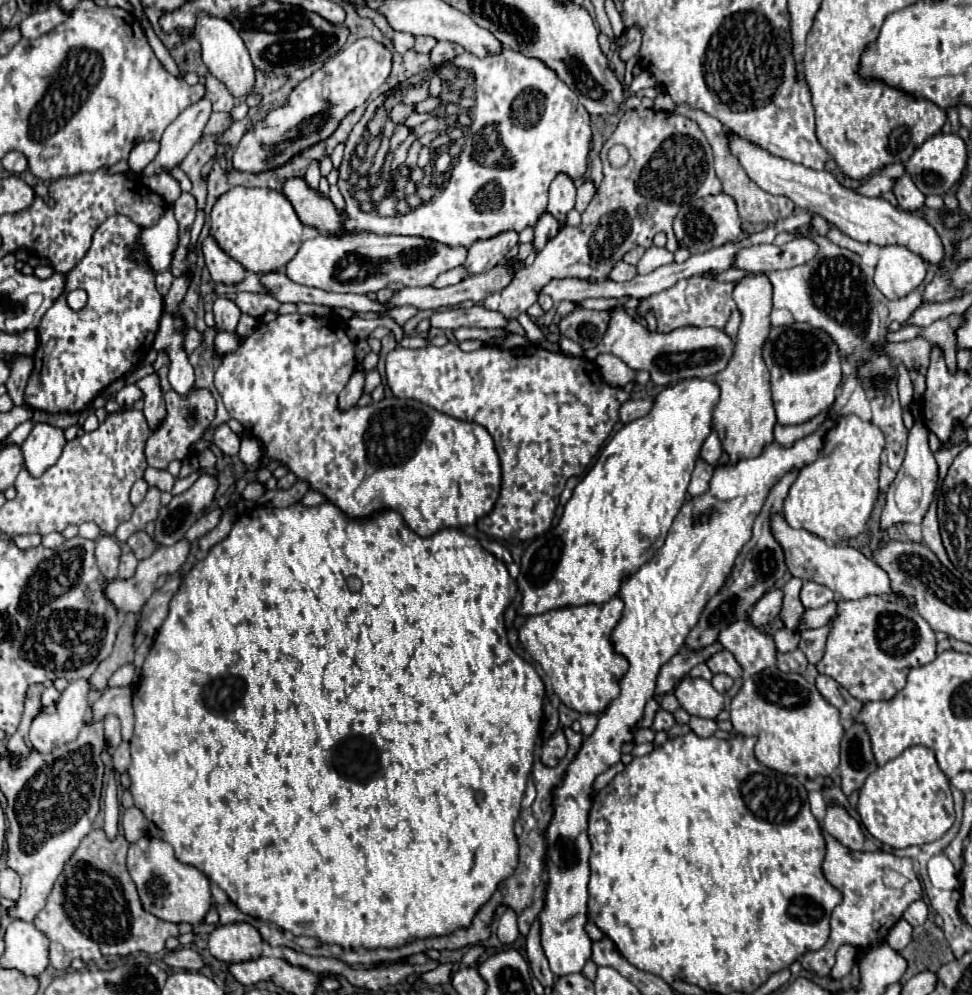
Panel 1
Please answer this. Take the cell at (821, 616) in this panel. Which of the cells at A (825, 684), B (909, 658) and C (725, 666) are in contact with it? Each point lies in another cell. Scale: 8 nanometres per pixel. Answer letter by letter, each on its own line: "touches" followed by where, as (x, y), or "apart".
A: apart
B: touches (837, 607)
C: apart

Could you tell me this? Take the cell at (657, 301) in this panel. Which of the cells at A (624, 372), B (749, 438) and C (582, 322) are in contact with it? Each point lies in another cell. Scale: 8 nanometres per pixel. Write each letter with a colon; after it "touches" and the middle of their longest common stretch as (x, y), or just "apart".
A: apart
B: touches (732, 296)
C: apart

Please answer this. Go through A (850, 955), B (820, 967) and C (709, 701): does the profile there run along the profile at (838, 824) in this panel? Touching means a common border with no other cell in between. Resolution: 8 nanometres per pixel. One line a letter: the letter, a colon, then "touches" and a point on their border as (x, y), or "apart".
A: apart
B: touches (843, 844)
C: apart

